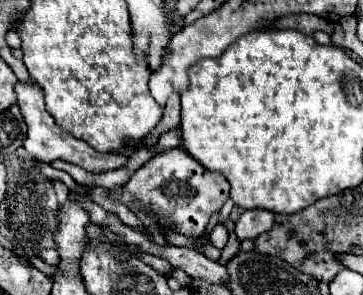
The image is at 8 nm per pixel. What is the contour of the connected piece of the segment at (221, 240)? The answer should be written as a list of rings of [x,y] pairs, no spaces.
[[[217,224],[213,228],[213,232],[209,234],[209,240],[213,242],[213,246],[217,246],[221,250],[227,244],[227,228],[223,224]]]

